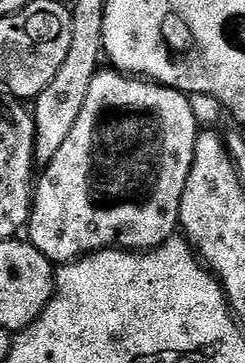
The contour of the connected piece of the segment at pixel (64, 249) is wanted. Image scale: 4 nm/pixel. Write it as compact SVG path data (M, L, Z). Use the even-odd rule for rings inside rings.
M115 70L97 72L94 82L90 82L90 91L86 93L82 114L78 114L78 122L74 122L74 130L70 130L70 138L66 138L62 150L58 150L58 154L54 154L52 161L41 171L44 173L41 176L39 173L38 183L34 188L32 214L28 217L26 229L28 243L35 246L42 254L46 254L46 258L51 260L53 265L59 266L70 264L81 256L87 256L89 252L100 252L104 248L155 250L167 240L173 239L180 227L180 199L182 190L186 190L186 178L190 178L197 135L198 125L185 93Z

